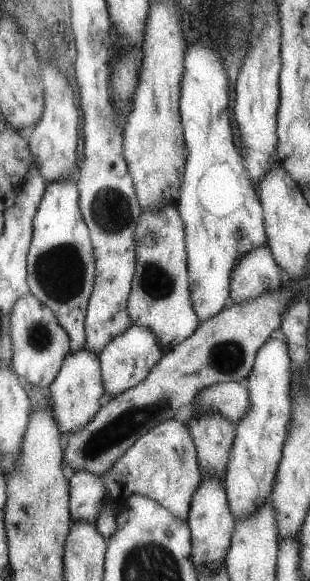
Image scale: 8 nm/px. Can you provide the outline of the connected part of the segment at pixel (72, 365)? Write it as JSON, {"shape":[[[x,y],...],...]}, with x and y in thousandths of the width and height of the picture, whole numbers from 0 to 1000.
{"shape":[[[271,594],[245,606],[223,604],[200,618],[190,639],[155,670],[168,714],[194,745],[252,744],[287,728],[339,687],[316,611]]]}

